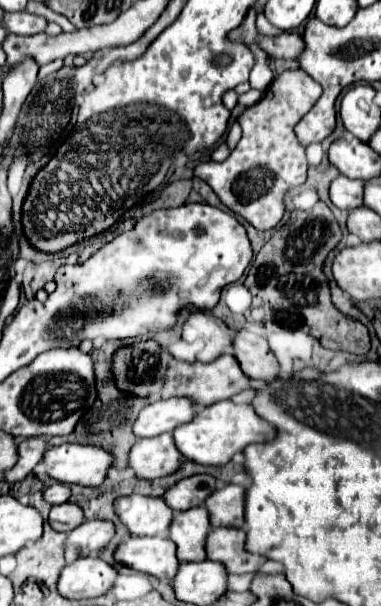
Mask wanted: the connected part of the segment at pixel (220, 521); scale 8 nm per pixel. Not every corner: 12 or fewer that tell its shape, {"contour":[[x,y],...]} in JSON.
{"contour":[[224,485],[206,509],[214,527],[244,527],[240,485]]}

